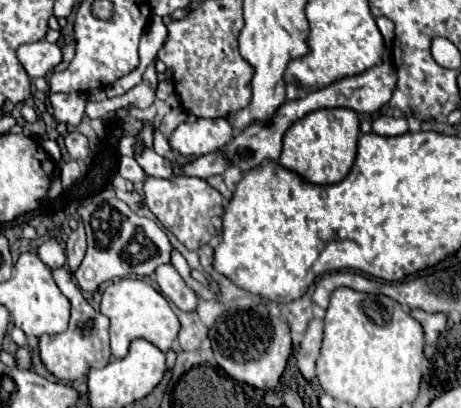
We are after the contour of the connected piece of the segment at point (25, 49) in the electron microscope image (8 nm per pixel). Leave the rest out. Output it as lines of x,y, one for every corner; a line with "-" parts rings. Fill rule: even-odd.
38,40
32,44
22,44
16,50
16,56
30,78
48,76
54,66
62,62
62,50
58,44
50,44
46,40

